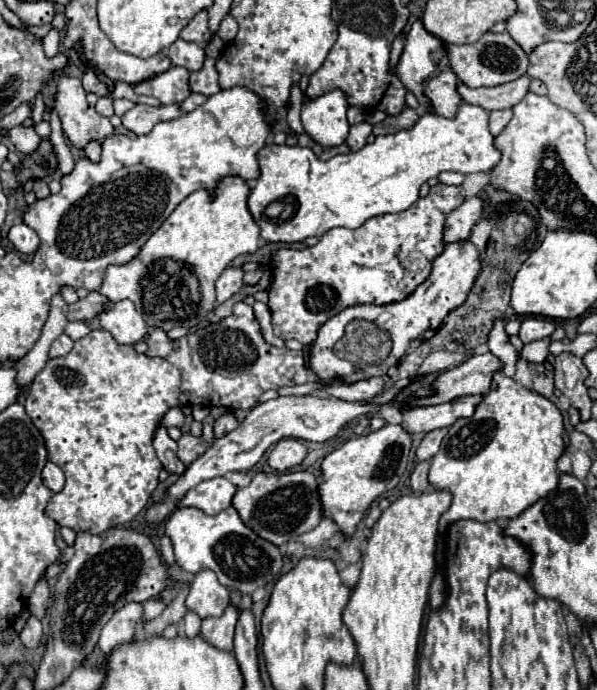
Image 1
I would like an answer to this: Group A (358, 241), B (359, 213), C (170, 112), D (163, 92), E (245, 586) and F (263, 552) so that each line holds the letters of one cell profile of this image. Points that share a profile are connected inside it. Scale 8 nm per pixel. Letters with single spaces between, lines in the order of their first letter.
A
B
C
D
E F

